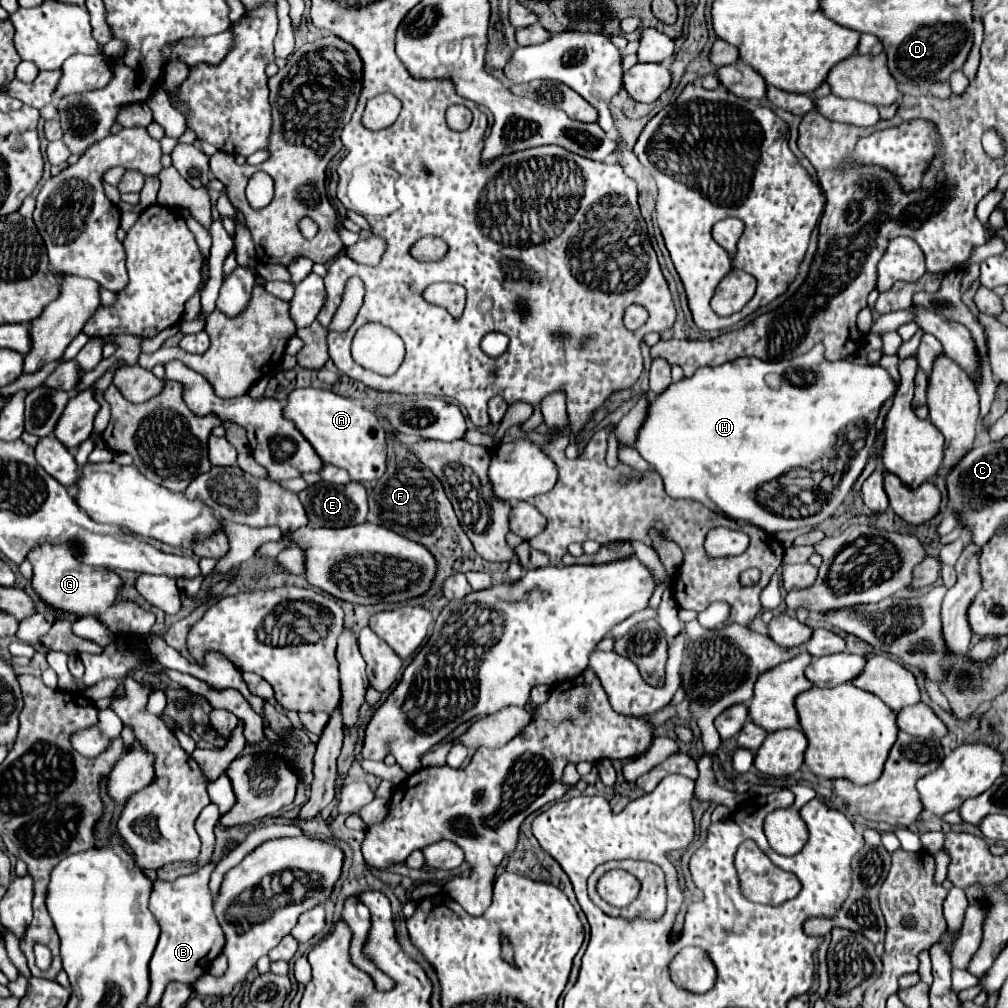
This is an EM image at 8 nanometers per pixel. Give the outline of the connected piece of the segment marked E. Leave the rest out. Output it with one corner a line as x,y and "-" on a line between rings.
318,481
300,493
308,521
314,527
348,527
366,521
366,489
350,481
346,485

